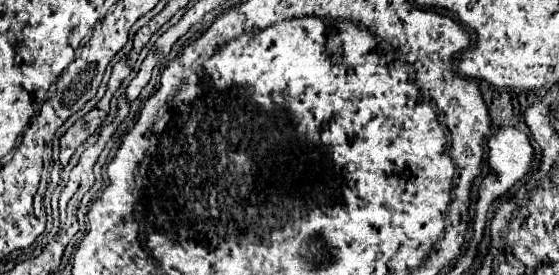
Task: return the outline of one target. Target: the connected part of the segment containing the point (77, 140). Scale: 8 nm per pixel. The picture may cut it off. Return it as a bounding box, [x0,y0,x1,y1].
[60,59,132,167]

